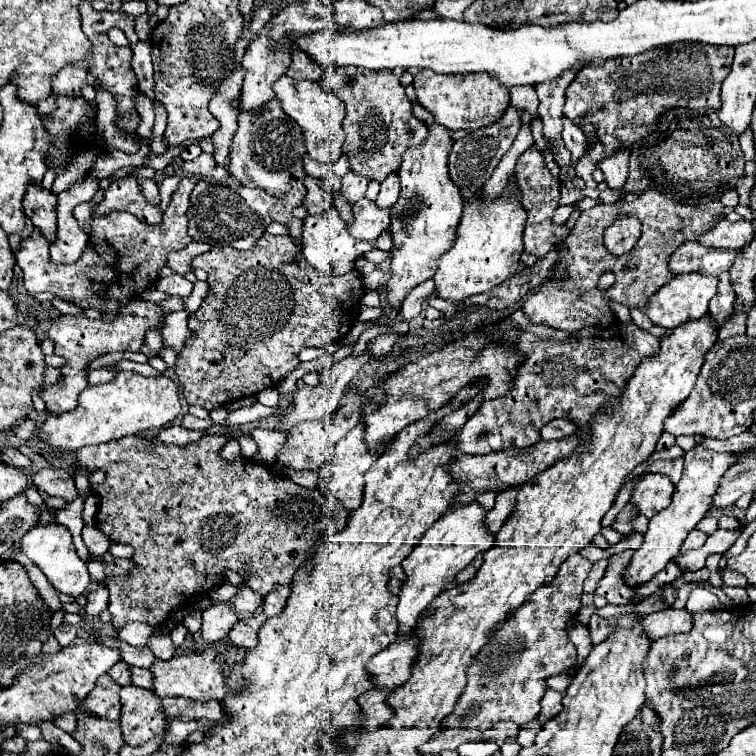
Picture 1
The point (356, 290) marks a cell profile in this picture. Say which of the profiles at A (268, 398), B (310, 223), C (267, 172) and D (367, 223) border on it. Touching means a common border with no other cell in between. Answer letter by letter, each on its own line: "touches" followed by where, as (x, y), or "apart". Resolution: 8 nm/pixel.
A: touches (264, 389)
B: touches (319, 270)
C: touches (294, 238)
D: apart

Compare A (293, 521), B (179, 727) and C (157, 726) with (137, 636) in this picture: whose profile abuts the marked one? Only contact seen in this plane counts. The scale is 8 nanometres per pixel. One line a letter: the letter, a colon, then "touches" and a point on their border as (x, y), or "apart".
A: touches (139, 621)
B: apart
C: apart

